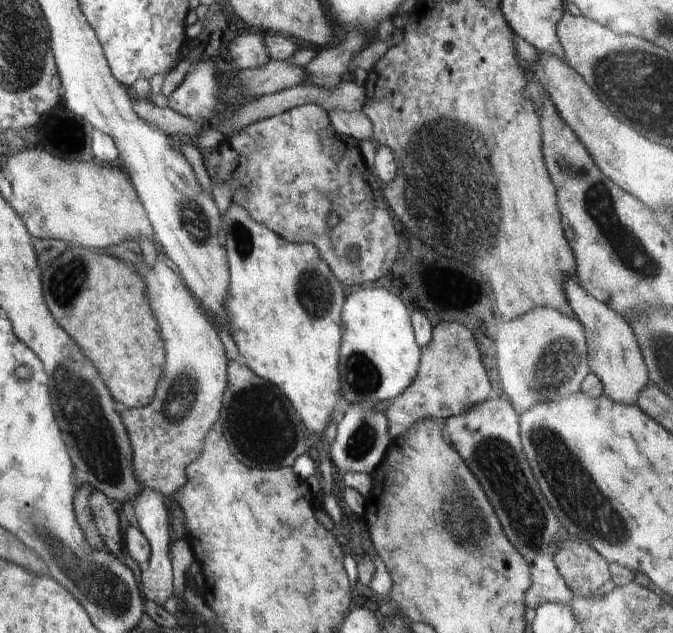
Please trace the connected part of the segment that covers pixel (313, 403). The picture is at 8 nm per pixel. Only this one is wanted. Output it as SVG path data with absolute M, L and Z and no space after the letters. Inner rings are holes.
M233 202L228 208L228 213L221 217L221 230L224 229L228 234L224 239L224 244L227 248L227 259L229 262L229 277L230 288L227 293L227 319L231 326L231 336L237 344L238 350L242 356L242 362L246 362L250 370L259 377L269 380L272 384L275 384L294 404L294 408L298 410L298 414L302 416L302 422L304 426L312 432L312 434L324 434L328 422L332 420L333 416L340 414L342 408L334 412L334 406L338 404L338 400L342 398L340 394L340 384L338 384L338 350L340 350L340 336L341 336L341 310L346 298L347 289L340 284L340 281L333 275L330 267L321 259L318 249L312 243L292 243L288 240L276 236L275 232L268 230L267 226L262 224L256 224L252 218L248 218L246 210L240 205Z

